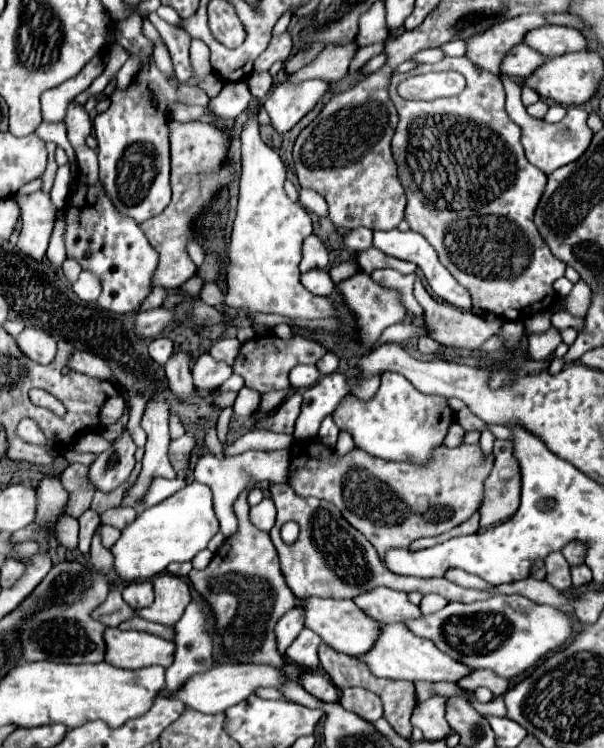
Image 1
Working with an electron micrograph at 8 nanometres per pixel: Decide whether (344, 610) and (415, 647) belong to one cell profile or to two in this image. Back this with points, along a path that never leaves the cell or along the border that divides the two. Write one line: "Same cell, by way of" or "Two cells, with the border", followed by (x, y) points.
Two cells, with the border (357, 657), (358, 655), (363, 655), (364, 653), (367, 653), (374, 646), (374, 643), (376, 642), (378, 635), (380, 634), (381, 624)

